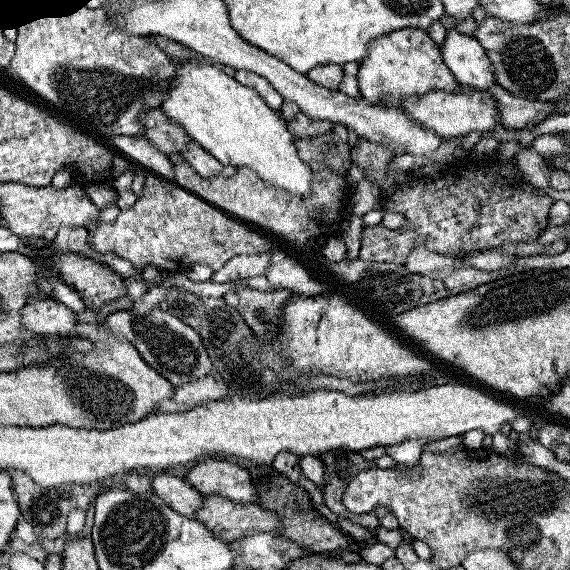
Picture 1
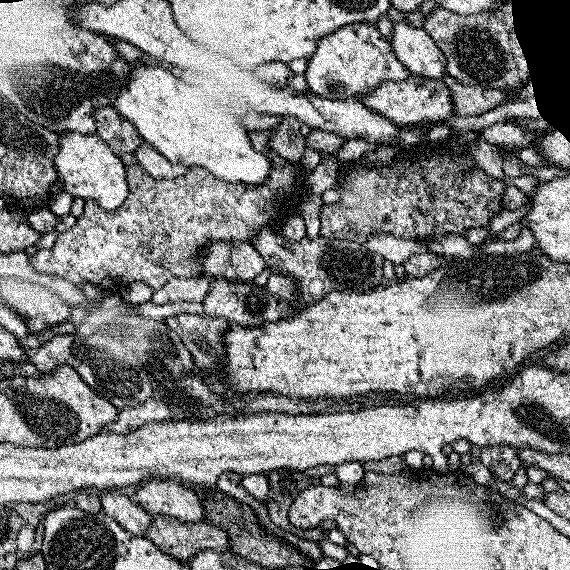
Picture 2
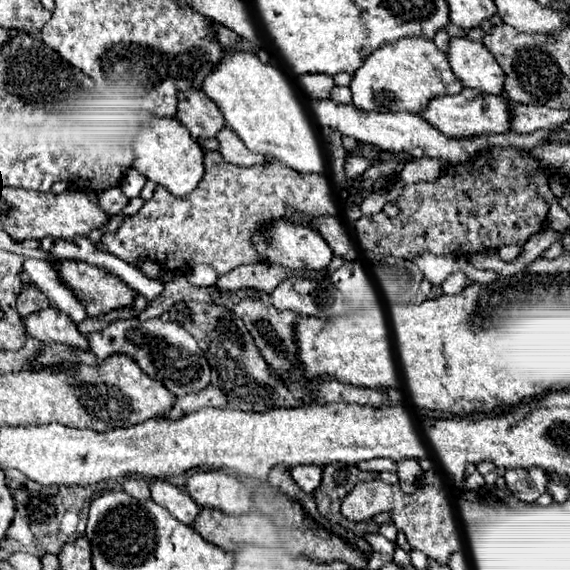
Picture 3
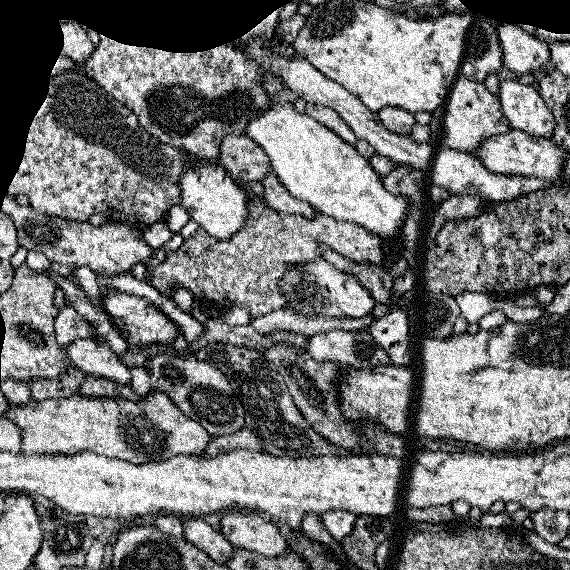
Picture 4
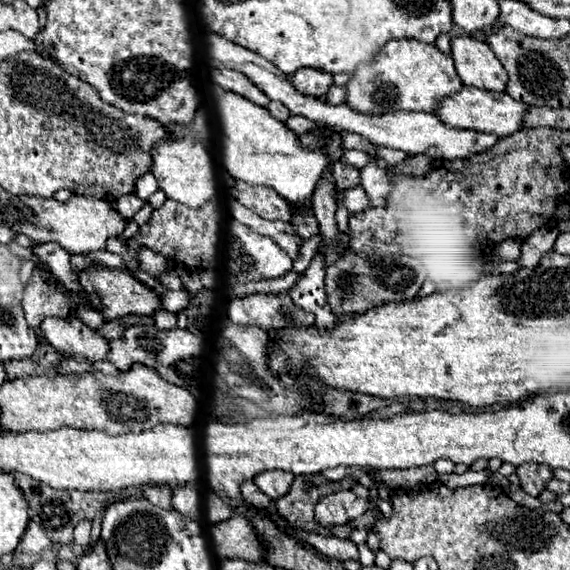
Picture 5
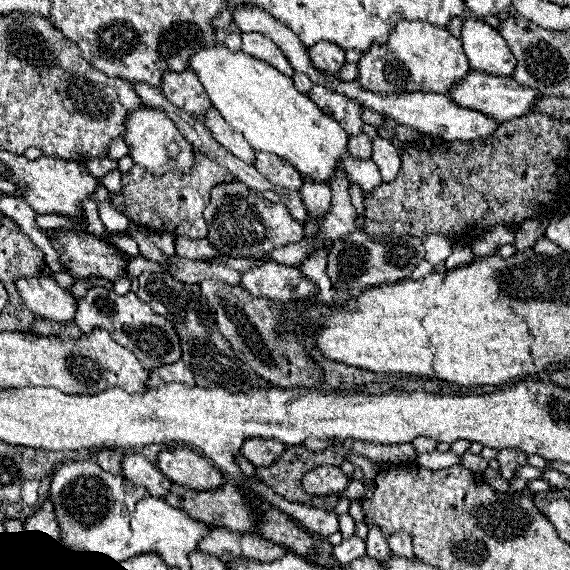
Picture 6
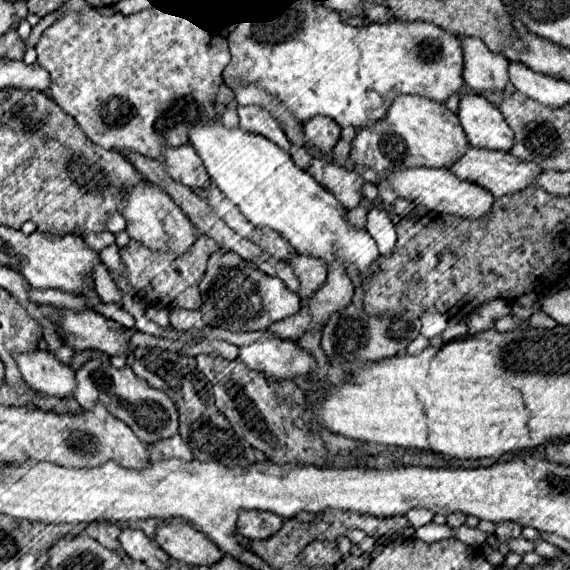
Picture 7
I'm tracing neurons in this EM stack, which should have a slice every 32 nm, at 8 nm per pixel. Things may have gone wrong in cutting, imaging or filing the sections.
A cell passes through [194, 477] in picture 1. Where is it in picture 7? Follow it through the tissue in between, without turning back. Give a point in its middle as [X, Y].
[186, 546]

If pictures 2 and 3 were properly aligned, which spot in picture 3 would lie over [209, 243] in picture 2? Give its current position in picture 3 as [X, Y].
[279, 231]

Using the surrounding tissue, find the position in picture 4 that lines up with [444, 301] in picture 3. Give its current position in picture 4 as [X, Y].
[478, 336]

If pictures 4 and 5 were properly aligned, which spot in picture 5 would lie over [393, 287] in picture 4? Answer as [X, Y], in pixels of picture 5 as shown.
[306, 245]

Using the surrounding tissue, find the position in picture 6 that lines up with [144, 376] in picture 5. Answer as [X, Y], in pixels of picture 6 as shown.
[98, 338]

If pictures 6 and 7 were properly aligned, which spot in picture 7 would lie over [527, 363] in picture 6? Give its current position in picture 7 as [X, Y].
[523, 437]

